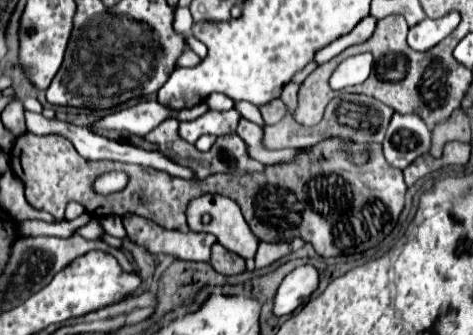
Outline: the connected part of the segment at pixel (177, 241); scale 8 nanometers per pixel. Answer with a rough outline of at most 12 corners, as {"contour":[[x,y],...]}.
{"contour":[[123,217],[127,237],[149,253],[209,261],[211,233],[163,229]]}

